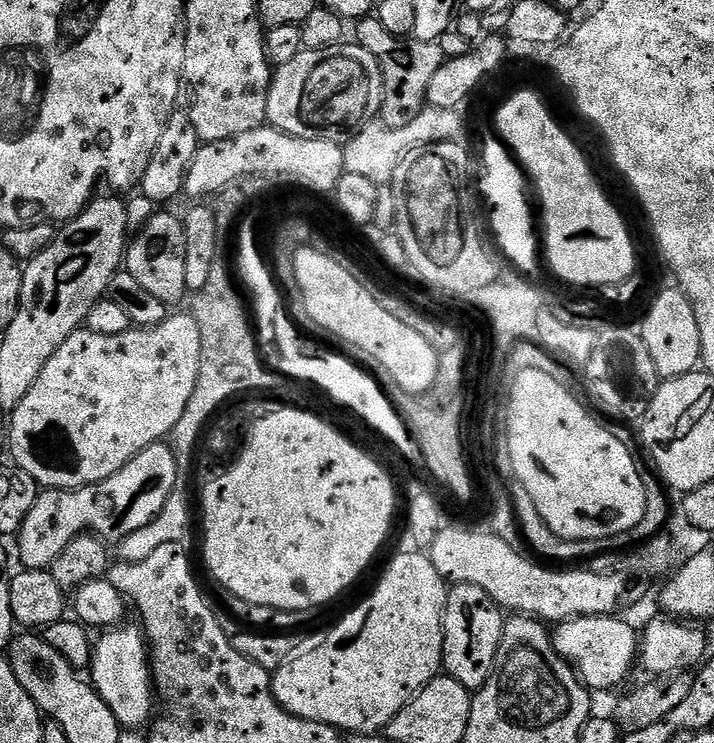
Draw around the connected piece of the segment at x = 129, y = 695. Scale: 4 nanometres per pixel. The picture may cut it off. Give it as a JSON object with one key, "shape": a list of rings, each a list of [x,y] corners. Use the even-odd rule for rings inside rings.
{"shape":[[[132,624],[112,626],[99,633],[100,641],[95,641],[91,649],[91,683],[97,695],[116,715],[121,725],[140,724],[149,719],[148,710],[154,706],[154,685],[150,673],[146,637],[139,627]]]}

